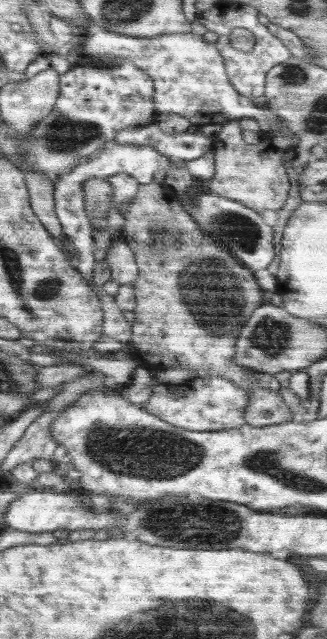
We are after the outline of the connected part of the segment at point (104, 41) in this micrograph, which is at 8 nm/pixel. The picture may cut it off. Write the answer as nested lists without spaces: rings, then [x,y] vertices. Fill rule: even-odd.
[[[90,25],[81,38],[81,53],[89,55],[97,61],[95,63],[133,62],[150,75],[154,83],[153,99],[157,114],[174,113],[186,117],[191,125],[200,126],[251,118],[256,120],[264,133],[278,131],[282,125],[282,119],[276,113],[269,108],[257,107],[250,97],[241,95],[233,87],[216,44],[205,42],[197,34],[187,32],[133,37]]]

